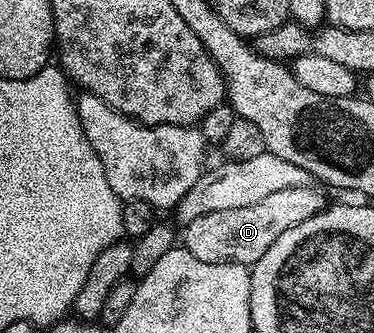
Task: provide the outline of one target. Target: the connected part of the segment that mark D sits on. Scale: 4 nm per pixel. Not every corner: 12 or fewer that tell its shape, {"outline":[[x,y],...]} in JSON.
{"outline":[[315,188],[279,190],[184,225],[203,262],[255,265],[323,211]]}

